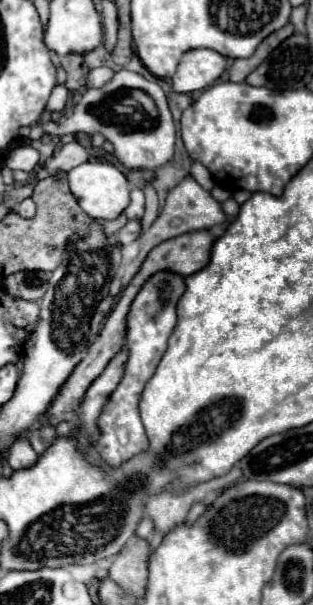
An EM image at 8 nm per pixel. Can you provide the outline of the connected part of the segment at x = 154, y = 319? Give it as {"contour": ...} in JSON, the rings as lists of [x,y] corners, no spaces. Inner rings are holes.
{"contour":[[[158,272],[142,286],[138,296],[134,298],[124,344],[124,348],[128,348],[130,352],[126,362],[126,374],[104,406],[104,412],[98,420],[102,436],[94,444],[94,452],[110,466],[120,466],[130,456],[136,456],[148,448],[148,438],[144,434],[144,426],[138,414],[138,400],[144,384],[152,378],[160,358],[166,352],[166,342],[176,326],[176,304],[184,290],[186,286],[182,276],[174,276],[172,272]]]}

